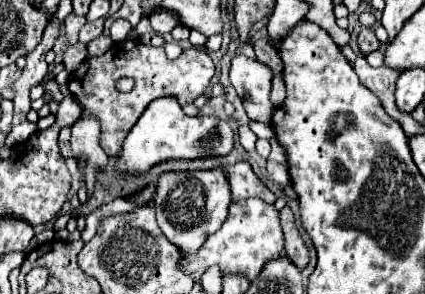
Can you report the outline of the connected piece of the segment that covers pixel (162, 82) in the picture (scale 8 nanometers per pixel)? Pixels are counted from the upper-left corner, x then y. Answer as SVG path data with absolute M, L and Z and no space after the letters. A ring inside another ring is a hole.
M124 40L114 44L106 54L84 60L80 68L70 74L68 86L82 104L84 114L94 114L100 118L100 146L108 156L114 156L122 150L126 134L132 130L132 126L138 122L140 114L152 100L160 96L176 96L180 104L192 102L196 96L206 92L212 76L214 62L202 48L186 48L176 60L168 60L164 48L146 46L136 40ZM124 76L134 78L134 88L126 94L116 90L118 80Z

